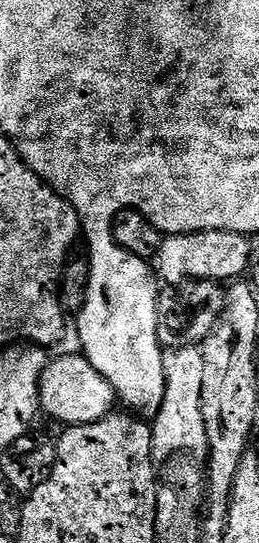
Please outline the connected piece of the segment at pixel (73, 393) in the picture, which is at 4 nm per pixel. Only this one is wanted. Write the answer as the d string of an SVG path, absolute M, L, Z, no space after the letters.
M81 353L55 357L42 374L42 397L40 406L58 422L83 426L109 418L115 409L116 391L114 385L101 374Z

